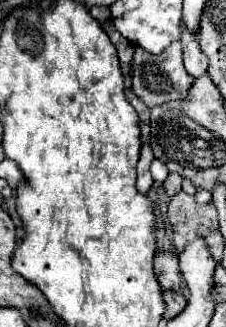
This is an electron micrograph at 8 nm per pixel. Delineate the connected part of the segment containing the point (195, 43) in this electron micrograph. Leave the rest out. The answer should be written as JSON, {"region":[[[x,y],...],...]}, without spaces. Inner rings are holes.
{"region":[[[183,28],[183,36],[181,36],[181,44],[183,44],[183,58],[185,58],[185,70],[189,72],[189,76],[197,78],[207,74],[207,66],[209,60],[207,56],[201,52],[199,48],[199,38],[193,36],[189,30]]]}

